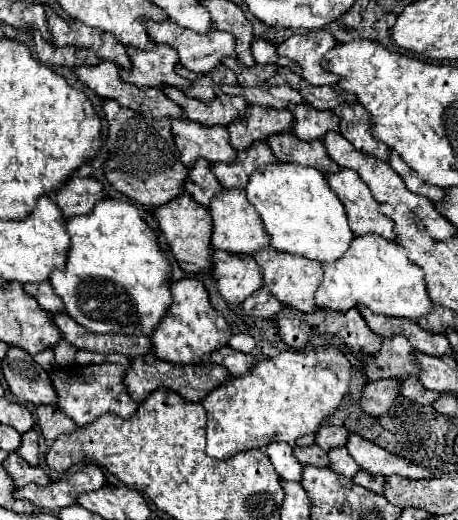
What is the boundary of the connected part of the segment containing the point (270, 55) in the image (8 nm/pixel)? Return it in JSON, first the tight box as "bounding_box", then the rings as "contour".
{"bounding_box":[251,38,301,74],"contour":[[[255,38],[255,40],[253,40],[253,44],[251,44],[251,54],[253,54],[253,58],[255,58],[257,64],[287,66],[287,68],[291,68],[295,74],[301,74],[301,68],[299,68],[295,62],[291,62],[291,60],[279,56],[277,50],[275,50],[275,46],[273,46],[271,42],[263,40],[263,38]]]}

